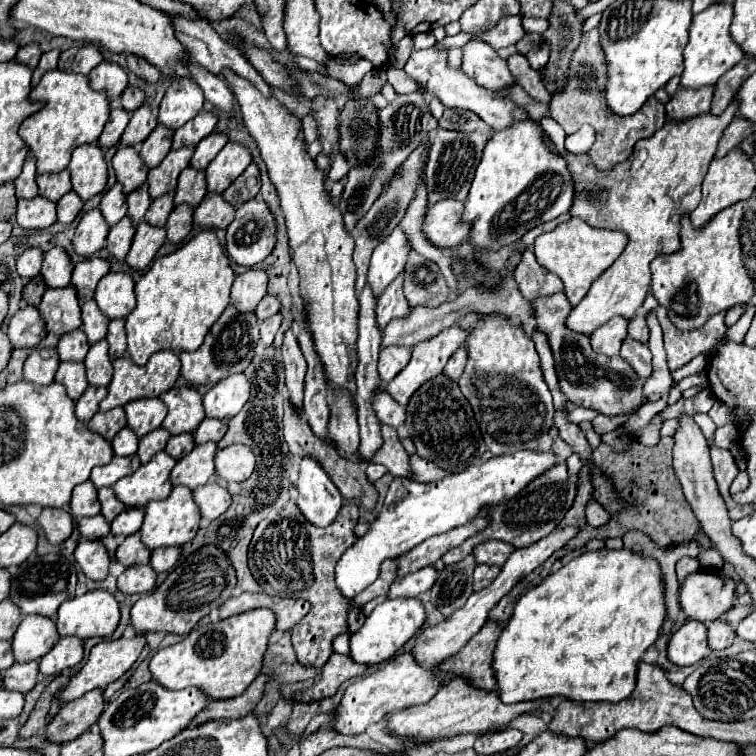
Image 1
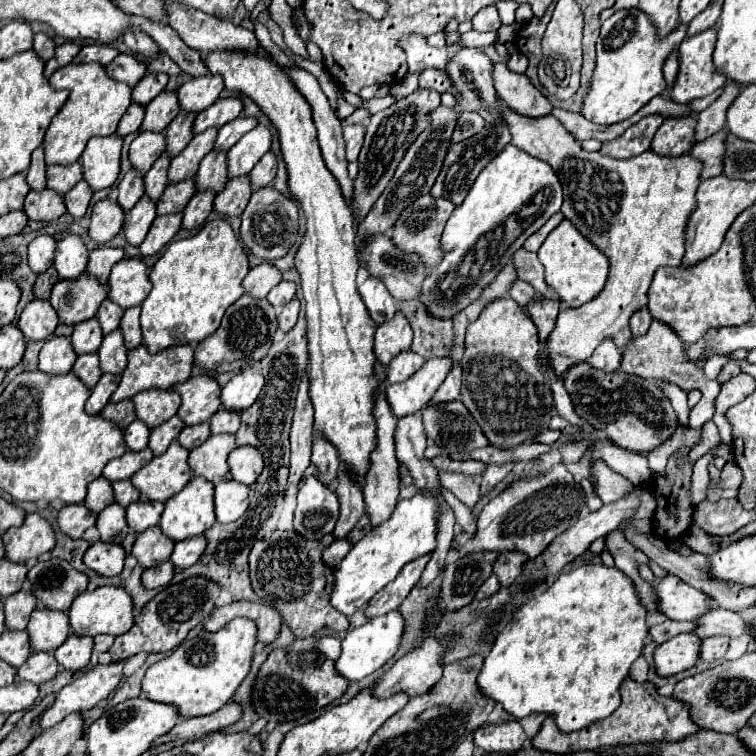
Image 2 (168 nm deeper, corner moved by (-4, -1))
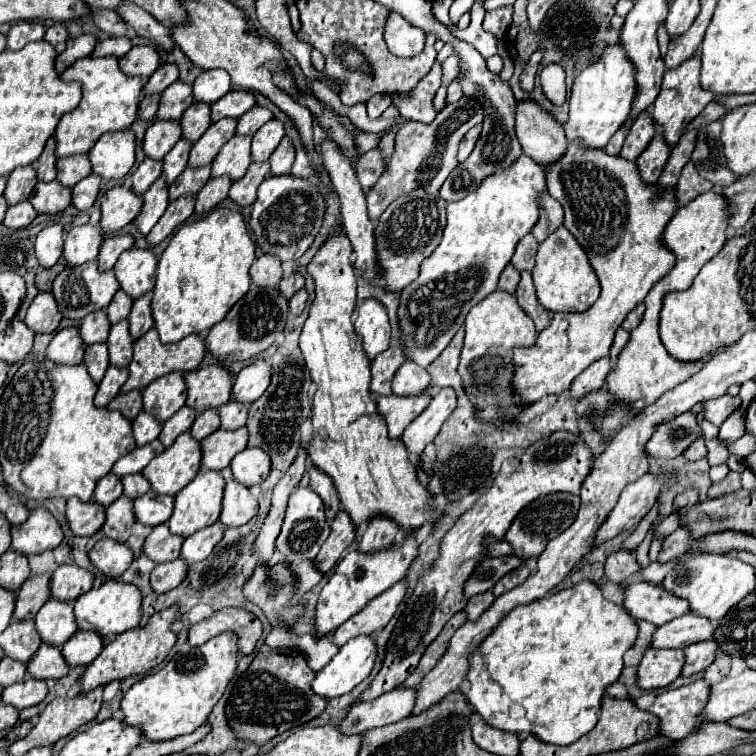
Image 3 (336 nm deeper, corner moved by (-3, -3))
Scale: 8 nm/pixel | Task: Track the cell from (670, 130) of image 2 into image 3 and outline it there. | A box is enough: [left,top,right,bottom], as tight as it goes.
[635,135,669,185]

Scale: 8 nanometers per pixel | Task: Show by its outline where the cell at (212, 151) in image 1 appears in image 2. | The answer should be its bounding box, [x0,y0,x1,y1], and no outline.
[214,117,256,151]

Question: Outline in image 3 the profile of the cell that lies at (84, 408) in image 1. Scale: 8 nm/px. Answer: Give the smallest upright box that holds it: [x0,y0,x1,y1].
[95,367,129,407]

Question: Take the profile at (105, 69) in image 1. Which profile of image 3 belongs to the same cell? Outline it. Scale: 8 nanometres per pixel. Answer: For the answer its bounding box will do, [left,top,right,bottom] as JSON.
[119,45,159,79]

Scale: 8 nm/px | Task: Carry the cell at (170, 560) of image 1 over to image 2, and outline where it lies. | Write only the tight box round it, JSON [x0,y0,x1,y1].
[170,537,206,569]

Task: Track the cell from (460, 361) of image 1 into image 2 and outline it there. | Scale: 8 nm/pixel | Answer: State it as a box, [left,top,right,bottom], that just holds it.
[432,363,462,403]

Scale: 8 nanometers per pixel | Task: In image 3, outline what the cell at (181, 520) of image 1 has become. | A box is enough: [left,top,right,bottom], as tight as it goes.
[167,471,225,537]

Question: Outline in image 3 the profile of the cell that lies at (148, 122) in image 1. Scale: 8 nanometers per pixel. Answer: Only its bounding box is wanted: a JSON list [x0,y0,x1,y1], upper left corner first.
[157,81,195,119]

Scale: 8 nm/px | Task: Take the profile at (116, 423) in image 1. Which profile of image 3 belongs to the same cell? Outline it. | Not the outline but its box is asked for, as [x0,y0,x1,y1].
[107,391,143,419]

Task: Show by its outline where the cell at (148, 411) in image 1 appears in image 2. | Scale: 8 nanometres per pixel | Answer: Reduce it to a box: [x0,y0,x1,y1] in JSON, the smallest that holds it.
[132,389,180,429]

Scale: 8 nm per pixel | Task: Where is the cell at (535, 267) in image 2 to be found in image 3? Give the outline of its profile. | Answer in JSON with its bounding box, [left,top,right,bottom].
[511,233,537,271]

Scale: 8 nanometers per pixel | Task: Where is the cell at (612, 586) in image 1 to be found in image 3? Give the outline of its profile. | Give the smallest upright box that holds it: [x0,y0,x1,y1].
[465,581,637,745]

